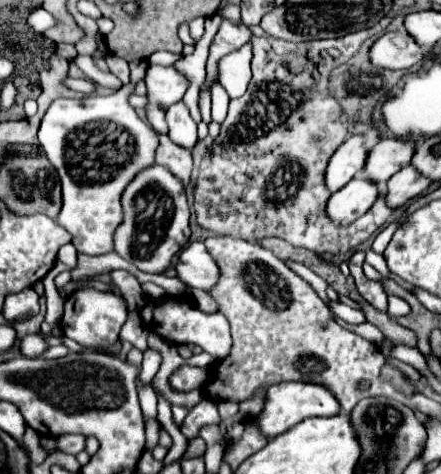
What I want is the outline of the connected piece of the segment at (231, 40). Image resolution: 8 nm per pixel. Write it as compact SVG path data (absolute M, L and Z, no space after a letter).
M222 20L218 34L214 38L214 44L210 46L210 56L208 56L208 74L206 74L206 82L202 88L210 88L212 80L218 78L218 60L238 48L242 48L248 40L252 38L250 28L246 28L244 24L234 24L230 20Z

